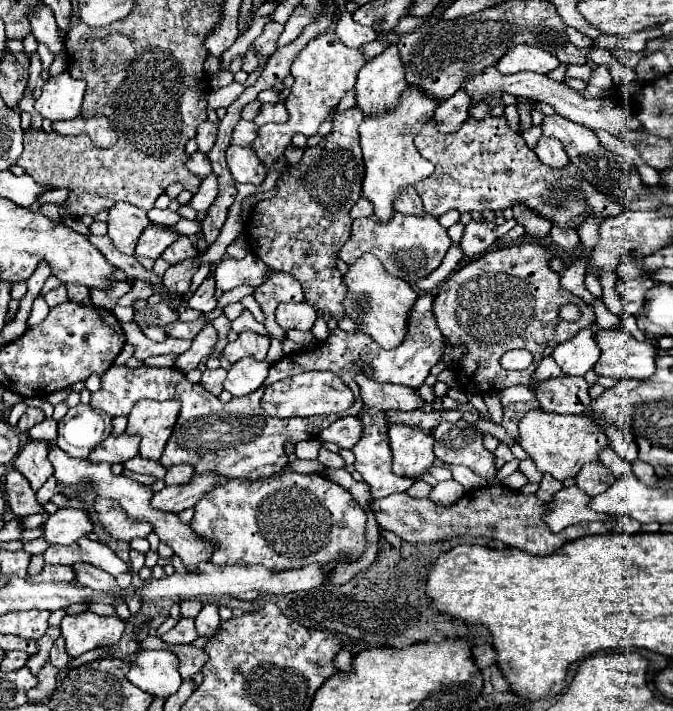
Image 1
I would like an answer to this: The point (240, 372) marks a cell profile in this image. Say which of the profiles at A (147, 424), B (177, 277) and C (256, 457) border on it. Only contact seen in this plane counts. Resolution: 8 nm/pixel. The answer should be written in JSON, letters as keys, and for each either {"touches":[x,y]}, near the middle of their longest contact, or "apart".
{"A":"apart","B":"apart","C":{"touches":[244,395]}}

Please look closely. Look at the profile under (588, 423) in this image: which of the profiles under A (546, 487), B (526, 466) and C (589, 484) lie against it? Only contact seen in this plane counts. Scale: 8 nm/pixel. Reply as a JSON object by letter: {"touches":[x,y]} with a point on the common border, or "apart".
{"A":{"touches":[553,476]},"B":{"touches":[536,465]},"C":{"touches":[584,464]}}

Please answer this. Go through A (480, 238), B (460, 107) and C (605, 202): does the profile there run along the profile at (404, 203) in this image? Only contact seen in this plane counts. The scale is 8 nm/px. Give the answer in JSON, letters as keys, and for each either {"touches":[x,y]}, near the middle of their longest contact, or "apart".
{"A":"apart","B":"apart","C":{"touches":[420,198]}}

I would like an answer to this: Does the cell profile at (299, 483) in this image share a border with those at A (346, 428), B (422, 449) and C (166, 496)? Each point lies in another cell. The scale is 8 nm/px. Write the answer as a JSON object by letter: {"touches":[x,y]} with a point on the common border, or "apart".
{"A":"apart","B":"apart","C":{"touches":[211,490]}}

